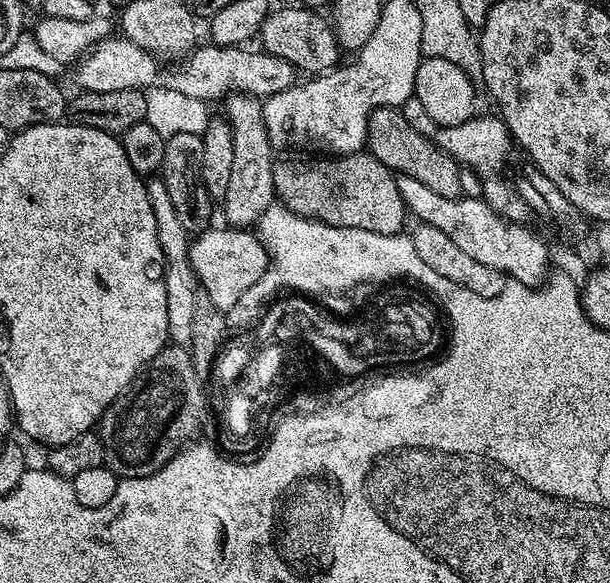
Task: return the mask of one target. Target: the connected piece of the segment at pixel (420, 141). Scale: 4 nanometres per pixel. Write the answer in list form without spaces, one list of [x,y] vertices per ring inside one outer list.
[[[379,106],[369,118],[368,153],[392,170],[394,175],[411,176],[411,180],[419,180],[431,192],[439,192],[444,198],[460,198],[461,173],[463,167],[450,154],[443,152],[433,143],[432,137],[423,136],[403,120],[400,109],[392,106]]]

